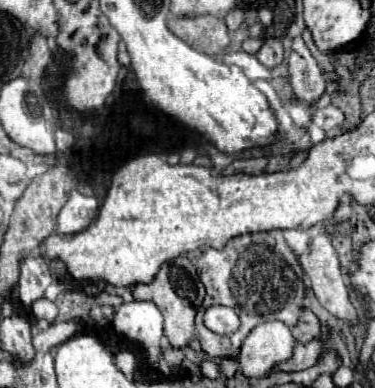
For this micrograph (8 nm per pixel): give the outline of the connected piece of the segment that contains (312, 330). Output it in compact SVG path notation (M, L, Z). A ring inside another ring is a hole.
M305 309L303 315L301 315L301 319L299 319L299 323L293 327L293 337L295 337L299 343L309 343L309 341L313 341L315 337L319 337L319 333L321 333L321 323L319 323L319 319L315 317L313 311Z

